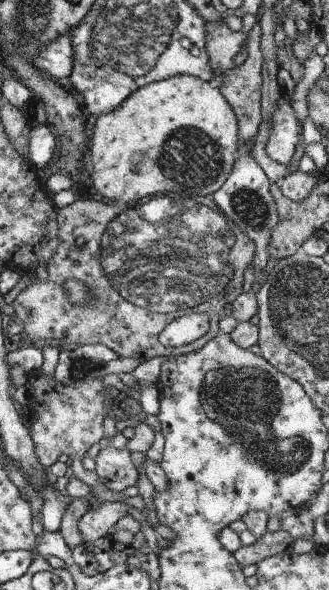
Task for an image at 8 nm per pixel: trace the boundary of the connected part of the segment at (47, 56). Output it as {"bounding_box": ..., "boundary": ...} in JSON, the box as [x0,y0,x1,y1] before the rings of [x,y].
{"bounding_box":[32,33,72,79],"boundary":[[[67,33],[60,35],[45,46],[44,51],[39,51],[33,58],[32,64],[43,73],[53,79],[67,78],[72,72],[72,45]]]}

